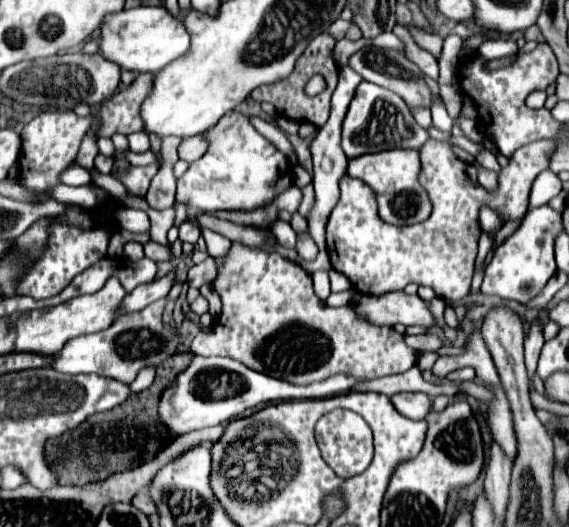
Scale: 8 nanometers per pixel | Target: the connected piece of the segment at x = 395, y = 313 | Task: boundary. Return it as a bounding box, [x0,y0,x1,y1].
[190,242,438,384]

